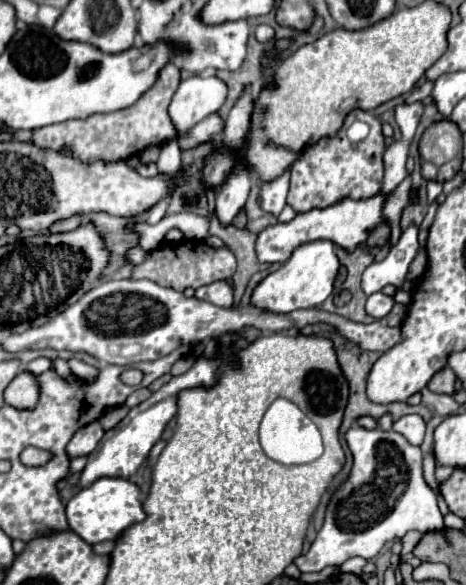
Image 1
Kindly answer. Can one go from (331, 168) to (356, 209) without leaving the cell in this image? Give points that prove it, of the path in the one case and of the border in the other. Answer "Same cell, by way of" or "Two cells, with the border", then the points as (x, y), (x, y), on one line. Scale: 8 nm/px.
Two cells, with the border (297, 213), (308, 212), (308, 210), (313, 210), (314, 208), (324, 209), (346, 198), (363, 200), (379, 193)

